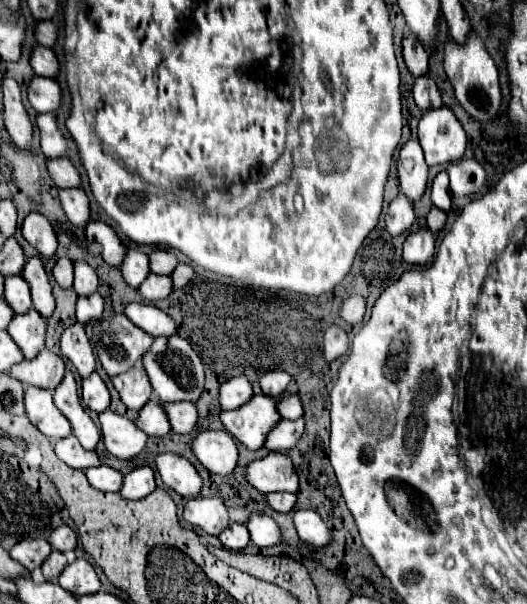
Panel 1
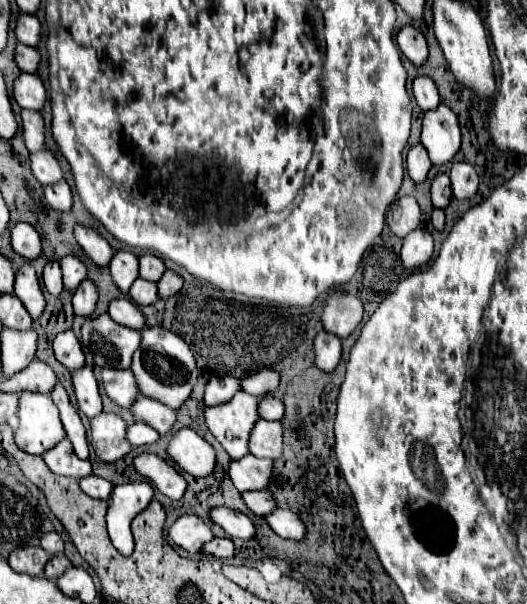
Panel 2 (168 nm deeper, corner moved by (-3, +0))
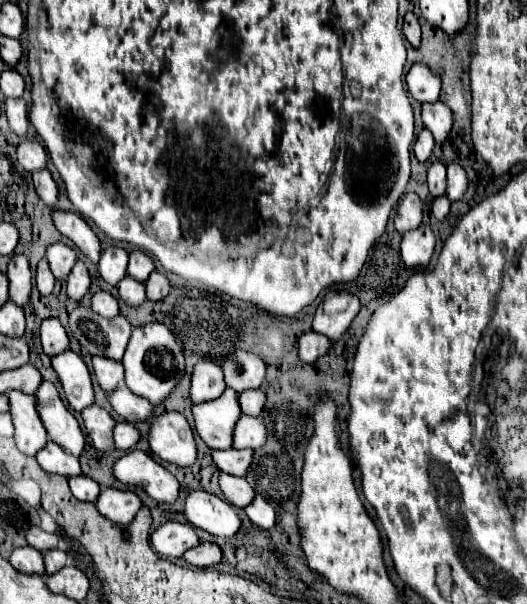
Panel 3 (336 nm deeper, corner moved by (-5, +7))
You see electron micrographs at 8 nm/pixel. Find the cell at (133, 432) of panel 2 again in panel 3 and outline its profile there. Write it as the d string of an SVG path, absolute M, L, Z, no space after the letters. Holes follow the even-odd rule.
M116 422L112 434L114 434L114 446L118 450L132 450L140 438L140 432L128 422Z

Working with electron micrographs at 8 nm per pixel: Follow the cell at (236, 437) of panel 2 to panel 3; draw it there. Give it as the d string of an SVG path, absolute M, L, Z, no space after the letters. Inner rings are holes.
M228 388L220 398L192 406L194 430L208 448L232 448L232 430L242 414L236 396Z

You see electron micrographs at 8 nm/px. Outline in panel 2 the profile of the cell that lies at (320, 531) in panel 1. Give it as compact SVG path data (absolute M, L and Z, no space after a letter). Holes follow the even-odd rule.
M276 509L274 513L264 517L266 523L284 539L302 541L306 537L306 523L298 513L292 513L288 509Z

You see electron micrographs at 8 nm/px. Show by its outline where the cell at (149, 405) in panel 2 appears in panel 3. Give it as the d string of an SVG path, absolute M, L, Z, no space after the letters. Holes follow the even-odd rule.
M118 384L118 388L108 394L108 402L114 408L114 412L130 424L146 420L152 414L152 408L154 408L148 400L128 392L126 384Z

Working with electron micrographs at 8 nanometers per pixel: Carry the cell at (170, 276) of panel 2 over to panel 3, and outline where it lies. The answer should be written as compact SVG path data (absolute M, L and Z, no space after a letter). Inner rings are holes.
M152 272L148 276L148 280L144 282L144 286L146 286L146 298L148 300L164 300L170 292L170 284L168 284L166 276L160 272Z

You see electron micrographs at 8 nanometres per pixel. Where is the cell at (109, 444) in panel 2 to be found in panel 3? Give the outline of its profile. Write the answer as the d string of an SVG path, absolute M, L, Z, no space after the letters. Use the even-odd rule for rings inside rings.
M92 404L82 410L82 422L92 438L92 444L100 452L112 452L114 442L112 442L112 428L114 428L114 418L100 406Z

